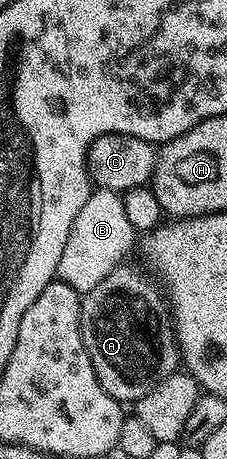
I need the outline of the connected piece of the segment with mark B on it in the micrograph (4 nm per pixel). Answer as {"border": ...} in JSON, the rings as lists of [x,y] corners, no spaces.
{"border":[[[92,191],[73,222],[65,250],[61,250],[61,262],[55,275],[76,292],[90,293],[114,268],[126,261],[123,259],[127,251],[130,248],[132,251],[136,244],[137,233],[125,216],[123,196],[117,192]]]}

